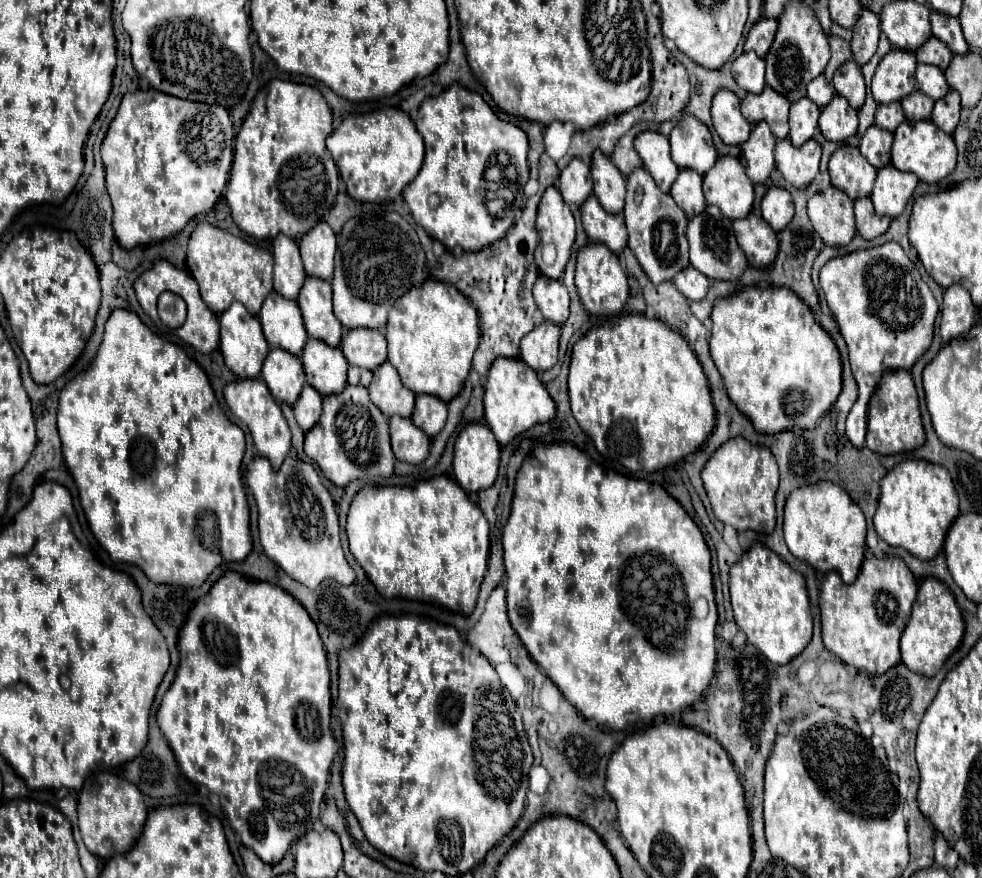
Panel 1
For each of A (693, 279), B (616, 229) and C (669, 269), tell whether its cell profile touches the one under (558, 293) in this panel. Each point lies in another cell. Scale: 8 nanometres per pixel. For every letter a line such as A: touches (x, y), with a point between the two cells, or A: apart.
A: apart
B: apart
C: apart

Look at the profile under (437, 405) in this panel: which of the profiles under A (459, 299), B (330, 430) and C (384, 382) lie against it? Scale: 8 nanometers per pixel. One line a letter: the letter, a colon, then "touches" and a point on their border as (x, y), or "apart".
A: touches (432, 395)
B: apart
C: touches (414, 406)

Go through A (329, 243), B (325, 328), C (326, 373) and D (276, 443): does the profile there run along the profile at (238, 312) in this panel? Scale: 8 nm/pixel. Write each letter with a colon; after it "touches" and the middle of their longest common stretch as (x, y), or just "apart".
A: apart
B: apart
C: apart
D: touches (249, 379)

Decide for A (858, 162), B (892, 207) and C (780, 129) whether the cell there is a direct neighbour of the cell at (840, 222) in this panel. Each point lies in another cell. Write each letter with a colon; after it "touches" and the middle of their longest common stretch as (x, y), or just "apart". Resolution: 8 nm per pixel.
A: touches (843, 191)
B: apart
C: apart

